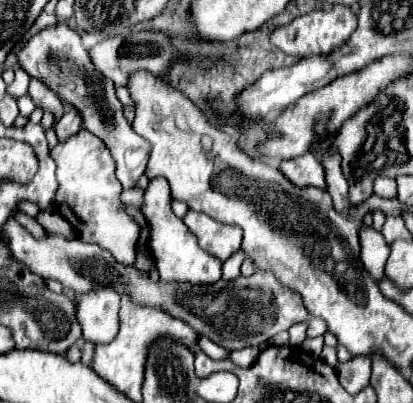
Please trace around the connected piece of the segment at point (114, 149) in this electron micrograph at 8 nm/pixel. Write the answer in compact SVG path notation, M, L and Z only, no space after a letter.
M64 22L50 26L48 30L40 30L34 34L18 52L16 52L20 68L40 82L46 82L54 94L58 94L60 102L78 110L82 118L82 128L96 134L106 148L110 150L116 162L116 178L124 188L134 188L136 180L146 170L150 158L150 144L140 138L132 126L126 122L122 114L122 104L114 94L114 84L104 78L94 64L90 62L88 52L84 50L80 36L76 30L68 28Z

